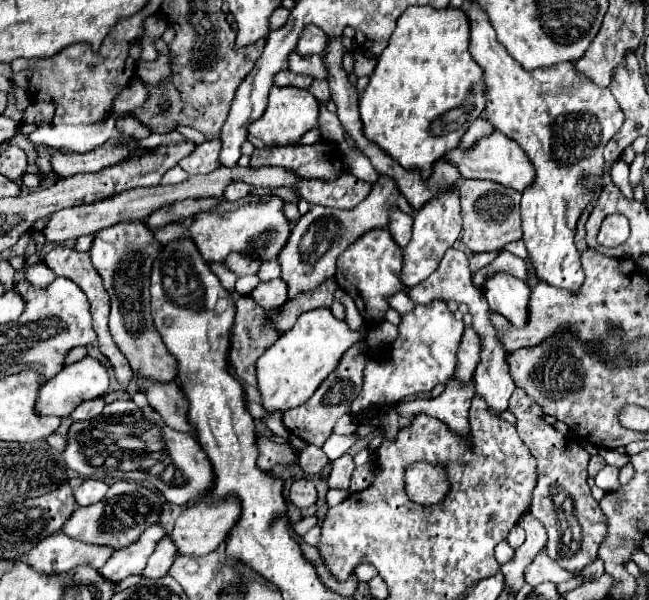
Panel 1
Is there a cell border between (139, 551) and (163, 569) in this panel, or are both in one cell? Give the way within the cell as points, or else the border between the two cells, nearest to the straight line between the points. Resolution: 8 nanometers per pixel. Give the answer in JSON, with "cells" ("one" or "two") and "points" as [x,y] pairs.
{"cells":"two","points":[[141,574],[150,556],[154,553],[158,542],[168,535]]}

